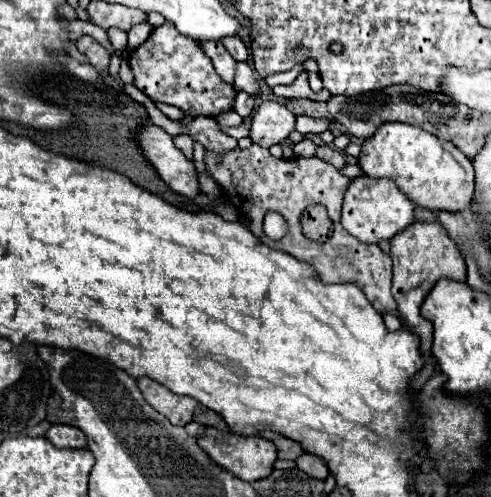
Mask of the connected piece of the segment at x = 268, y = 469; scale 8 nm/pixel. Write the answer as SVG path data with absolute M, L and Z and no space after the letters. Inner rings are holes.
M208 427L200 437L198 437L198 445L210 455L210 459L214 463L218 463L222 469L230 471L232 475L236 475L242 481L258 481L264 479L272 473L274 469L274 461L276 461L276 447L272 441L262 439L260 435L250 435L250 437L240 437L232 431L218 431Z

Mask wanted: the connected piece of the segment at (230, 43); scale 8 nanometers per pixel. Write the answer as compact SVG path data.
M226 37L226 39L222 39L222 43L224 43L224 47L228 49L228 53L230 53L236 61L248 63L248 49L246 49L246 45L242 43L240 37Z

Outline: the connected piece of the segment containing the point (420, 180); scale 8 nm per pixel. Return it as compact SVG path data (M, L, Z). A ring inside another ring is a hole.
M382 123L380 129L362 143L358 157L362 171L372 179L392 179L406 197L430 211L466 211L474 193L474 169L470 159L450 141L442 141L424 129L408 123Z

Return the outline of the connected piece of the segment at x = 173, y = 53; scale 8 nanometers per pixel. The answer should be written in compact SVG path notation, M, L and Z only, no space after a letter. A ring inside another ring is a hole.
M168 21L162 27L156 27L150 39L130 53L130 69L134 73L134 85L152 101L174 105L186 115L216 117L230 111L234 105L234 87L228 87L222 79L218 79L204 49L196 41L180 35Z

